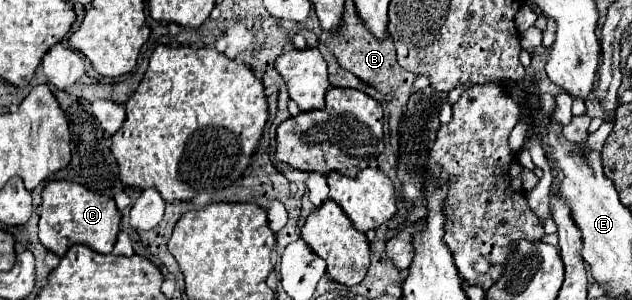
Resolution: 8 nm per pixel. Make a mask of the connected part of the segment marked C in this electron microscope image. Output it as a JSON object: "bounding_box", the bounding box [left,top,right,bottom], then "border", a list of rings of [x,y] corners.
{"bounding_box":[39,181,121,257],"border":[[[49,181],[43,189],[39,213],[39,239],[55,255],[63,257],[73,243],[83,243],[97,253],[111,253],[117,241],[121,213],[111,197],[97,195],[71,181]]]}

